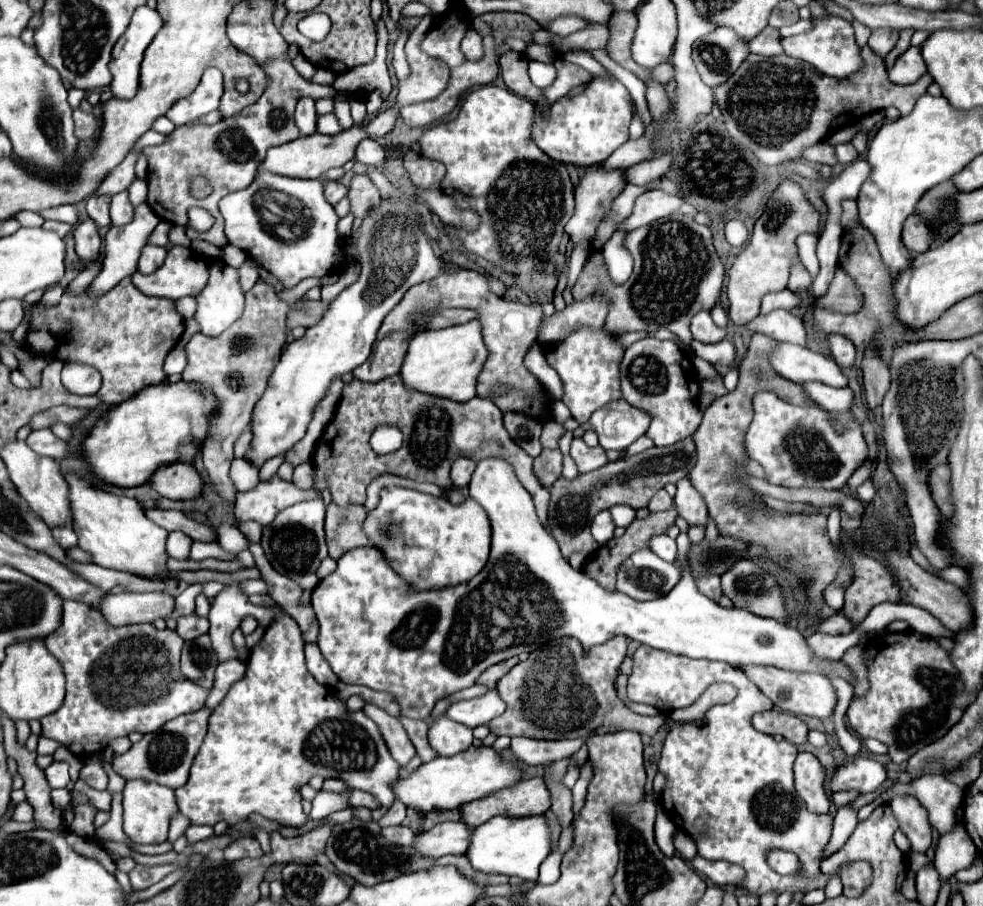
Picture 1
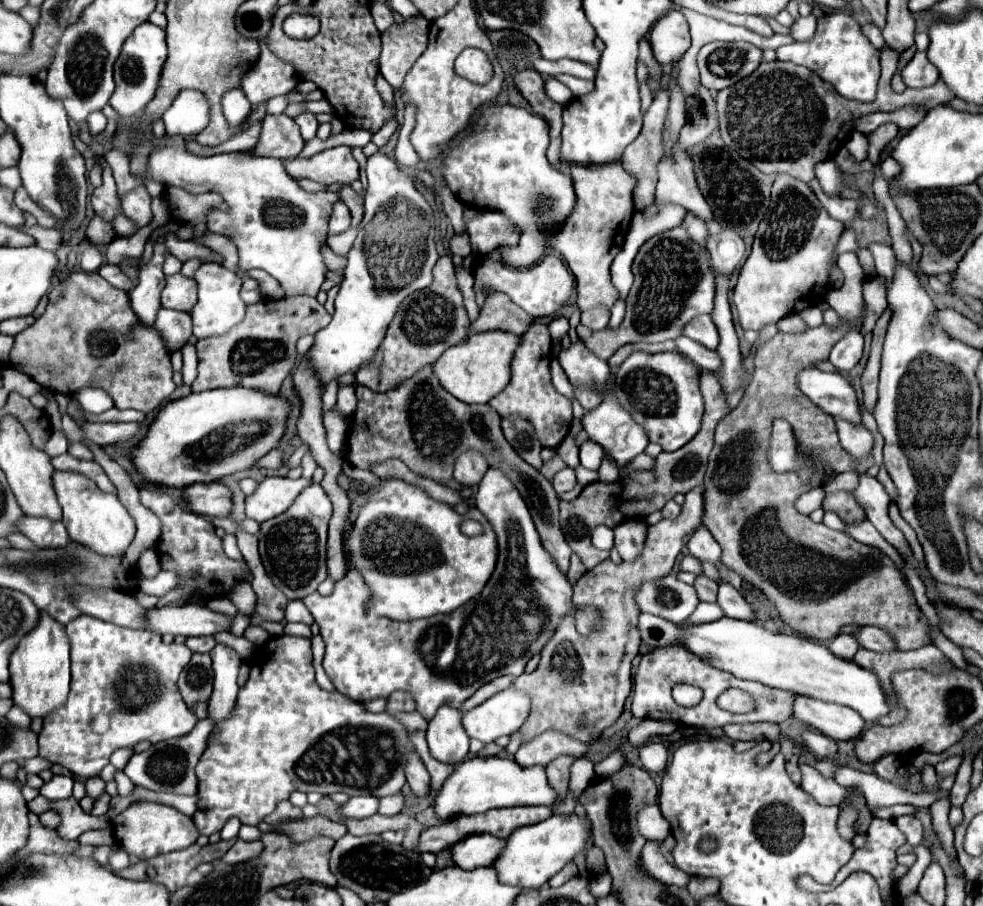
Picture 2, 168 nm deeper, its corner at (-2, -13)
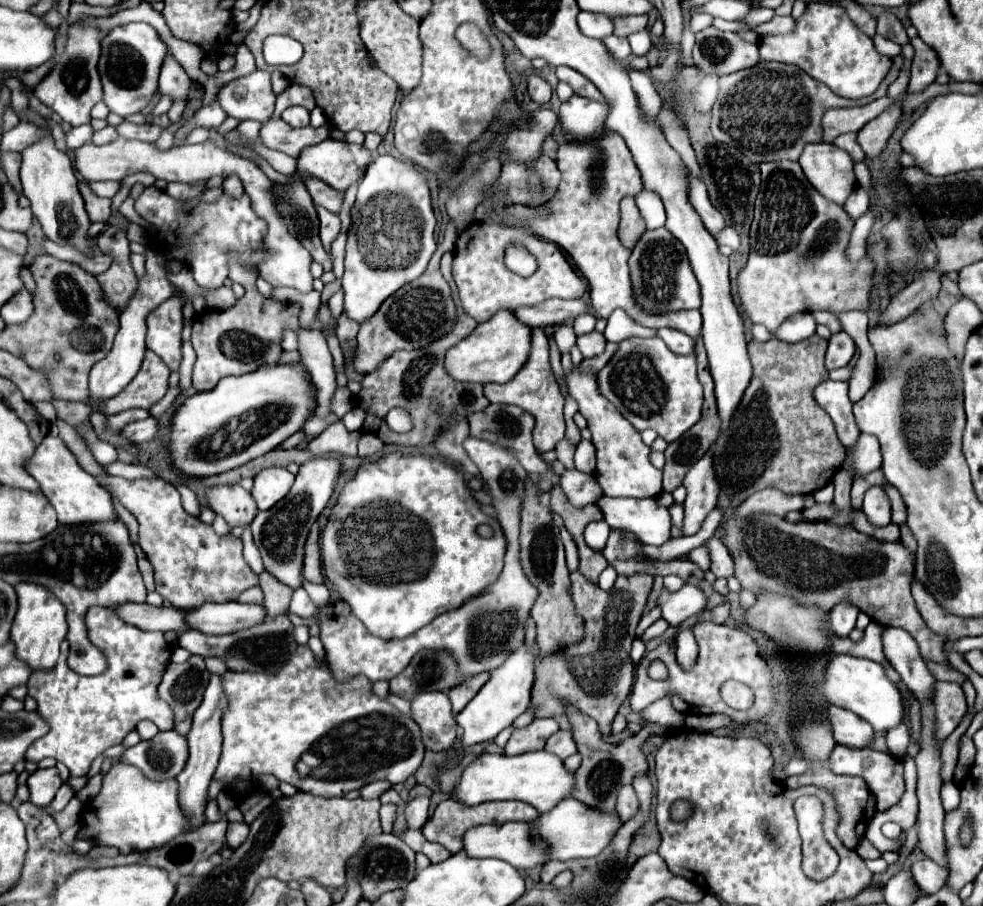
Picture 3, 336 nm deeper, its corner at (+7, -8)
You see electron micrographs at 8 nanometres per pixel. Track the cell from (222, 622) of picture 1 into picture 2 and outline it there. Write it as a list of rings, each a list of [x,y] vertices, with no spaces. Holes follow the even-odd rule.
[[[217,644],[209,654],[213,660],[213,672],[215,672],[213,694],[209,700],[209,716],[215,722],[219,722],[221,718],[229,716],[237,700],[237,690],[239,690],[237,674],[243,664],[243,658],[239,658],[239,654],[225,644]]]

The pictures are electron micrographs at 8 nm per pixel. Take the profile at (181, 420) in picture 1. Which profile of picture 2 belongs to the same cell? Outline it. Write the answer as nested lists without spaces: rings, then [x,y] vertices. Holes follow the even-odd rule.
[[[217,388],[167,402],[141,442],[131,450],[139,476],[157,486],[185,488],[193,482],[215,482],[237,470],[247,470],[257,458],[277,446],[285,432],[289,404],[247,388]]]

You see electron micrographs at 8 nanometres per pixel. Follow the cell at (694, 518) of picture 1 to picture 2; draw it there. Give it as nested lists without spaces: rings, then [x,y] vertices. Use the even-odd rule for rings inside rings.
[[[699,524],[699,526],[695,528],[695,532],[693,532],[691,538],[689,538],[687,548],[689,548],[689,552],[691,552],[695,558],[699,558],[699,560],[707,560],[707,562],[713,562],[713,564],[715,564],[715,562],[721,558],[721,548],[719,548],[719,544],[713,540],[711,532],[709,532],[703,524]]]

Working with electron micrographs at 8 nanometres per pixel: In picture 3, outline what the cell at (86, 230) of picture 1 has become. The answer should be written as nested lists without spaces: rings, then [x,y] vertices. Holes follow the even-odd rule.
[[[80,181],[78,183],[80,187],[80,193],[84,197],[84,203],[86,203],[86,211],[90,215],[92,221],[108,221],[110,217],[110,205],[112,205],[112,199],[102,199],[98,195],[94,195],[94,191],[88,187],[86,181]]]

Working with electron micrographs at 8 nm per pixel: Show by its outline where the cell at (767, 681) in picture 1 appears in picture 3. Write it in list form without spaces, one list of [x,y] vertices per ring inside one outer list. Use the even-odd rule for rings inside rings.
[[[826,707],[828,719],[834,727],[834,739],[838,745],[850,747],[850,749],[862,749],[868,747],[874,741],[874,729],[868,721],[860,719],[858,715],[852,715],[852,711],[844,711],[840,707]]]

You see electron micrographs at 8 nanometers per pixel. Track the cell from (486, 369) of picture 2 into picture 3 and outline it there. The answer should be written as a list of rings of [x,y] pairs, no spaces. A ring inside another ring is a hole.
[[[498,311],[488,323],[480,323],[472,335],[462,339],[446,355],[448,373],[460,381],[472,383],[508,383],[524,367],[530,355],[532,327],[520,323],[512,311]]]

